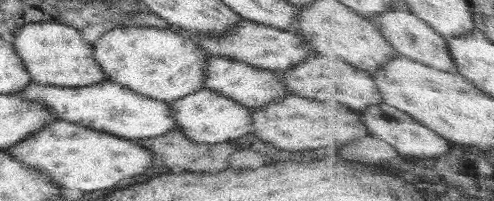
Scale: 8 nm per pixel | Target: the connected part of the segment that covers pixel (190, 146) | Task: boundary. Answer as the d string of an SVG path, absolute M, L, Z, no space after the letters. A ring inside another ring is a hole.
M181 129L163 135L134 139L137 145L149 150L154 157L162 157L168 168L179 172L219 172L226 170L229 157L238 150L237 145L224 142L199 144L191 142Z

